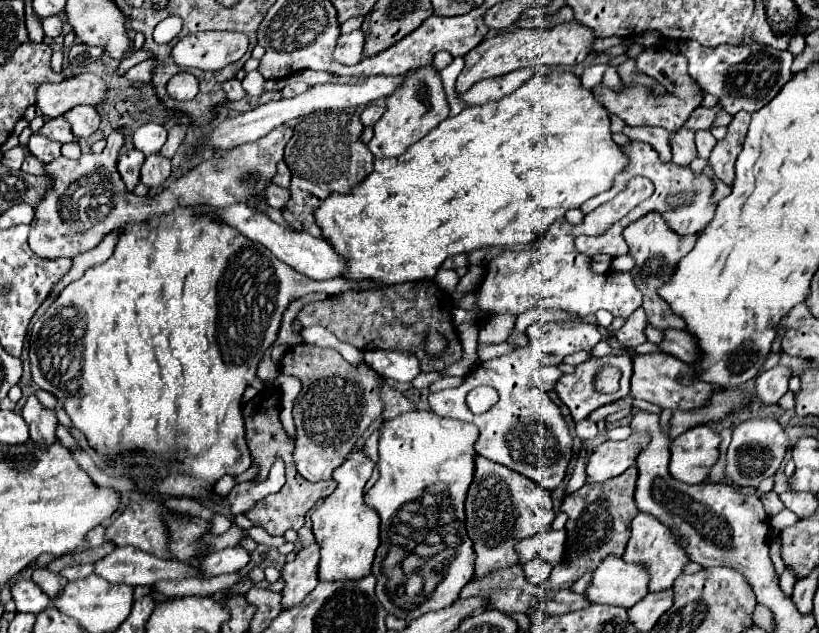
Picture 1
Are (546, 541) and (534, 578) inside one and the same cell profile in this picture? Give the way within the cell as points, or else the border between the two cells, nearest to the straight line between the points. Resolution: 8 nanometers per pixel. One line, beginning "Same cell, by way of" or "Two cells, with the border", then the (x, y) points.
Two cells, with the border (522, 565), (525, 565), (527, 562), (530, 562), (532, 559), (535, 559), (536, 557), (541, 557), (547, 560), (547, 562), (550, 562), (554, 567)

